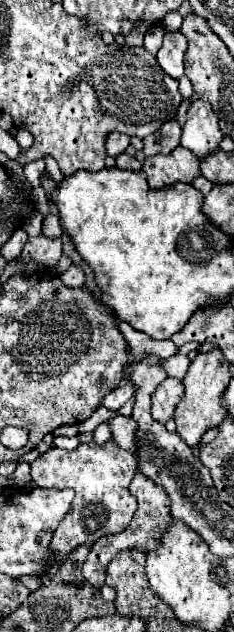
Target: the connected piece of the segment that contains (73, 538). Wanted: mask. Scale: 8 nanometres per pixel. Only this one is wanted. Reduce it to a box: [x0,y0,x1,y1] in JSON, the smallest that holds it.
[30,441,138,569]

